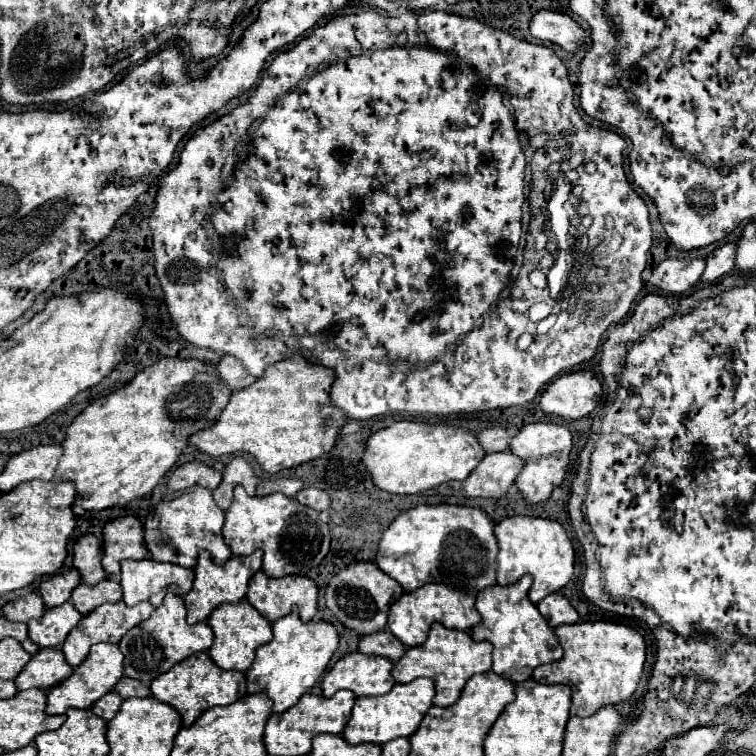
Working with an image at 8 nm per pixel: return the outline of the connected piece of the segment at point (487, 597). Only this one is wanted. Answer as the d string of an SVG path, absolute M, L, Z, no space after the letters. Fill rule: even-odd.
M523 575L513 585L493 585L485 591L477 593L477 611L481 613L481 623L477 623L469 635L475 641L491 641L493 643L493 671L511 679L511 681L527 681L531 679L531 673L535 667L543 663L553 663L561 659L563 647L559 639L555 637L553 629L545 621L545 617L539 613L537 605L531 603L527 597L527 591L531 587L531 575ZM511 667L515 673L511 673Z

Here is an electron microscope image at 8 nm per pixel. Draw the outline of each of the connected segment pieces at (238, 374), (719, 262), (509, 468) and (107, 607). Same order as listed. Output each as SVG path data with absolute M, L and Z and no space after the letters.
M225 355L225 357L219 361L217 369L219 369L219 373L221 373L221 379L223 379L225 383L229 383L229 387L233 387L233 391L239 391L239 389L243 389L243 387L249 387L251 383L257 381L257 377L249 375L249 373L245 371L243 363L241 363L239 359L231 357L231 355Z
M729 241L721 247L717 247L713 253L707 255L707 267L701 275L705 283L713 283L719 277L727 275L735 267L735 257L737 257L737 243Z
M489 453L461 483L461 491L469 497L501 497L523 469L523 459L505 453Z
M117 601L117 603L103 603L101 607L97 607L93 613L89 615L83 615L83 619L77 623L75 629L69 631L65 643L63 643L63 653L65 653L65 659L71 667L77 667L85 661L87 653L89 653L89 647L95 645L95 643L119 643L121 637L131 631L133 627L137 627L139 623L143 623L145 619L149 619L149 615L153 613L153 605L151 603L139 603L135 607L127 607L123 601Z

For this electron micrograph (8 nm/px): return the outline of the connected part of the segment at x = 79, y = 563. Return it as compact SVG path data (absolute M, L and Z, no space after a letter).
M81 535L73 545L73 565L81 573L83 583L99 583L107 579L107 573L101 565L103 541L95 535Z

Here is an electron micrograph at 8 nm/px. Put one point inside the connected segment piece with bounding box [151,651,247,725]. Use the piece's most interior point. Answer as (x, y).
(194, 685)

